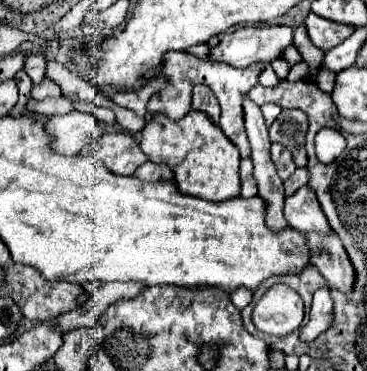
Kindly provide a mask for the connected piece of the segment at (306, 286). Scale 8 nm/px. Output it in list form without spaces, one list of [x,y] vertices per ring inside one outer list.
[[[308,266],[300,276],[274,276],[270,278],[272,284],[286,284],[290,286],[292,290],[296,290],[302,300],[304,300],[304,308],[306,308],[306,320],[308,320],[308,312],[310,312],[310,302],[312,302],[312,294],[318,290],[318,288],[326,288],[326,280],[322,276],[318,276],[316,268],[314,266]]]

